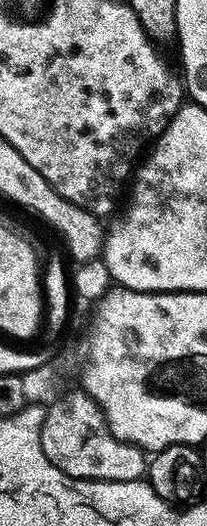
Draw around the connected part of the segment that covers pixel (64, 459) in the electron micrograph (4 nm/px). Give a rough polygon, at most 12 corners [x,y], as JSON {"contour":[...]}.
{"contour":[[83,389],[45,410],[46,457],[75,479],[143,480],[149,456],[114,437]]}

